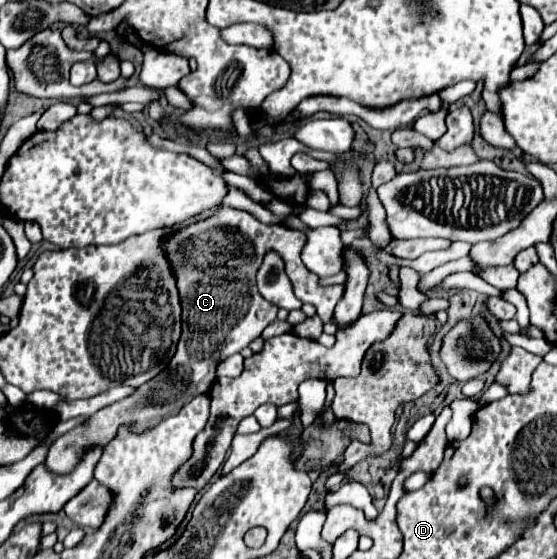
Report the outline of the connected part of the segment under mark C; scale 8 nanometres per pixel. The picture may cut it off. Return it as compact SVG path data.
M223 207L211 219L189 225L171 235L165 245L167 257L171 257L171 265L175 267L183 307L183 333L177 343L177 351L169 365L157 377L137 387L133 395L103 407L83 425L67 431L51 445L45 465L55 475L71 473L87 449L101 445L105 447L111 439L115 439L119 427L129 427L133 433L153 429L163 419L179 413L187 401L211 389L217 365L229 355L245 349L277 317L277 305L265 301L255 283L257 269L261 267L267 251L281 255L285 273L293 285L293 293L303 303L313 303L319 317L325 321L319 343L325 347L333 347L335 343L333 335L338 330L337 326L327 321L331 321L333 309L343 297L343 285L321 287L319 277L315 277L315 273L303 265L299 257L303 249L303 233L287 229L285 225L263 225L247 211Z

